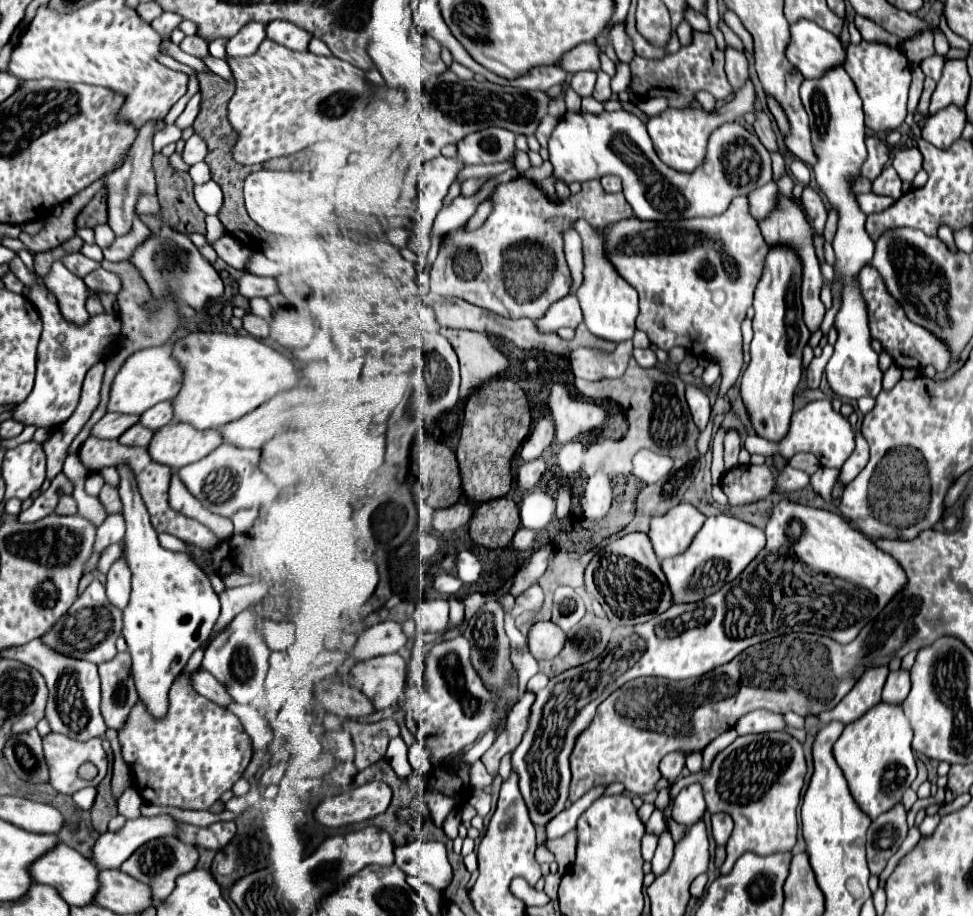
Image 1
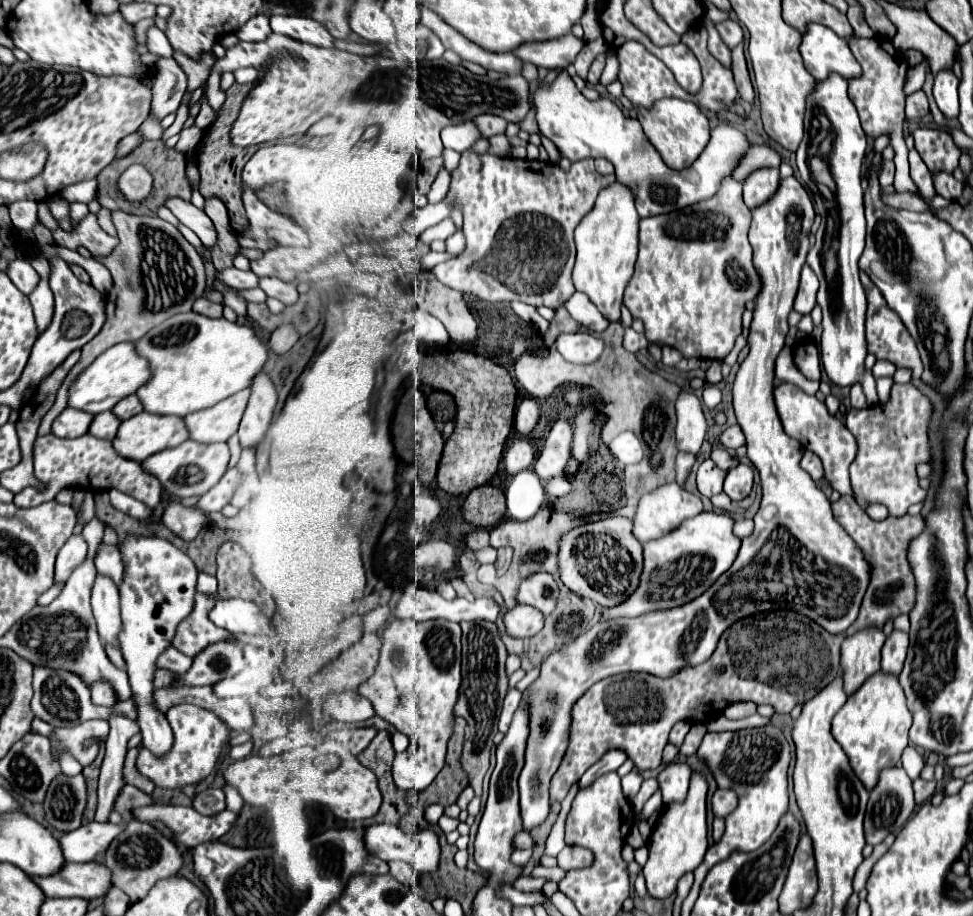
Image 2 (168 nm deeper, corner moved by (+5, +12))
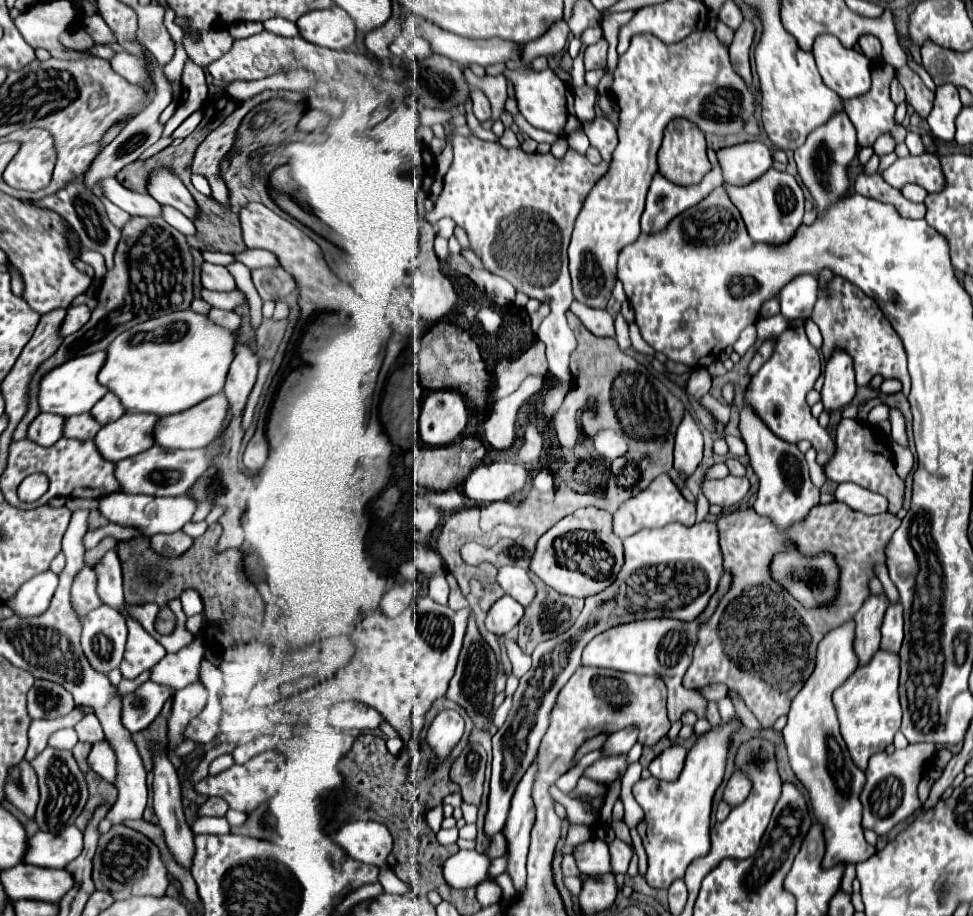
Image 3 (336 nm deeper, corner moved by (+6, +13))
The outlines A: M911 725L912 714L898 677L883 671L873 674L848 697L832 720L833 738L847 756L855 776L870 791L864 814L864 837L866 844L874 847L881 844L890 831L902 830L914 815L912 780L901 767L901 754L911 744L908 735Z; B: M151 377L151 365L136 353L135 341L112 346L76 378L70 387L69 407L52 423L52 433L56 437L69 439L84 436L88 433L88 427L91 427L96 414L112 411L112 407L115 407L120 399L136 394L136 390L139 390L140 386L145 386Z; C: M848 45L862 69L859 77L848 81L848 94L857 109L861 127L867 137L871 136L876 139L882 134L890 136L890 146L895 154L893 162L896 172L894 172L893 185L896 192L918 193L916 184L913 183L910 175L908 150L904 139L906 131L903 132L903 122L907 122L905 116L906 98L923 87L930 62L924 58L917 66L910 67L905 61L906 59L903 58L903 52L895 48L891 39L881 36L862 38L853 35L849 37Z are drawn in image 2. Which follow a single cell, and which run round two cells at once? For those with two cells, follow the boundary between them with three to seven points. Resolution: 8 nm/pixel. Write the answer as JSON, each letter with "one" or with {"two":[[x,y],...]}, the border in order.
{"A":{"two":[[900,766],[883,769],[880,772],[878,781],[870,791]]},"B":{"two":[[69,407],[82,409],[95,415]]},"C":{"two":[[909,66],[906,70],[905,81],[902,86],[902,91],[906,97]]}}

